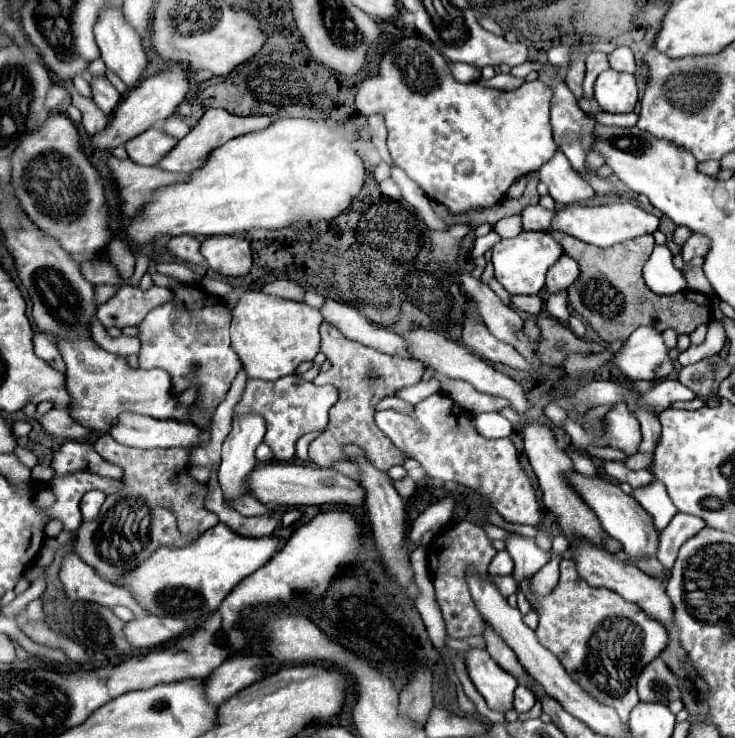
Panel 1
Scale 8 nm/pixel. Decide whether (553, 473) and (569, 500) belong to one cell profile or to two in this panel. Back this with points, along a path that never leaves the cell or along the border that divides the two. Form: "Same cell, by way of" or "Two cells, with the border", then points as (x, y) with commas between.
Same cell, by way of (560, 490)

